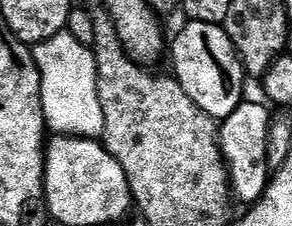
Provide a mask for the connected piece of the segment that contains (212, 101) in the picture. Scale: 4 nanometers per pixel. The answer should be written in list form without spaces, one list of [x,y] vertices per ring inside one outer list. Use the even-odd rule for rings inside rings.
[[[189,21],[186,26],[186,29],[171,41],[172,72],[175,74],[175,80],[207,115],[215,119],[229,117],[231,111],[242,105],[246,96],[244,93],[247,74],[241,63],[241,55],[221,25]]]

